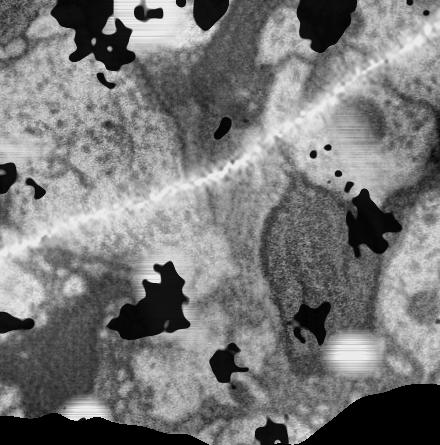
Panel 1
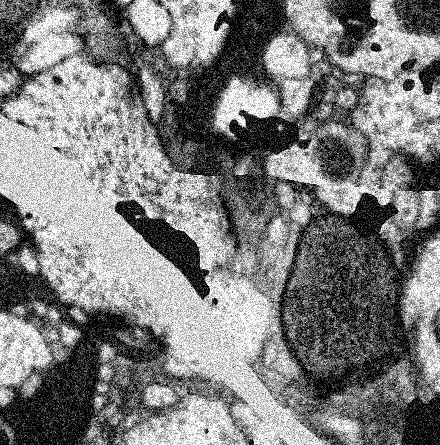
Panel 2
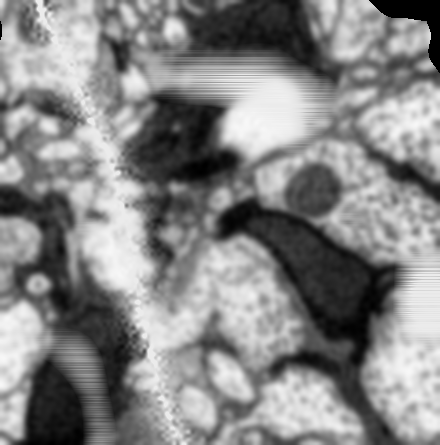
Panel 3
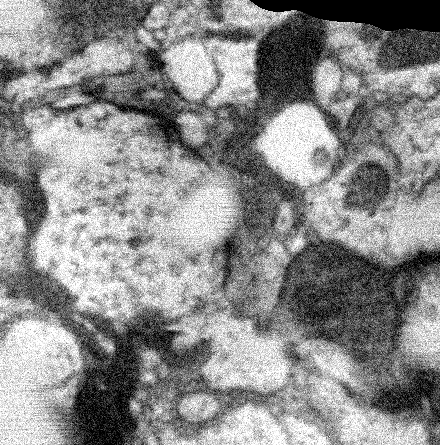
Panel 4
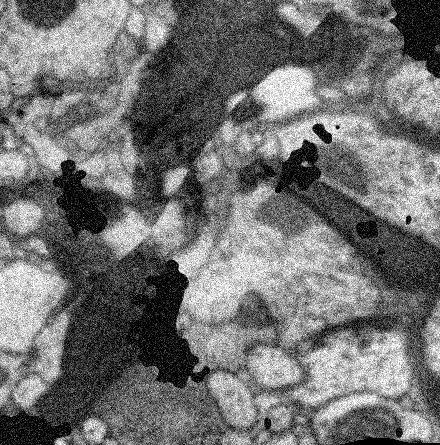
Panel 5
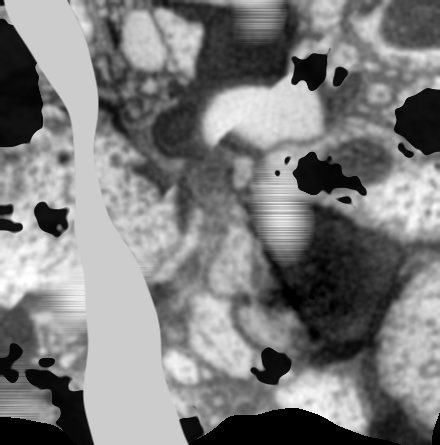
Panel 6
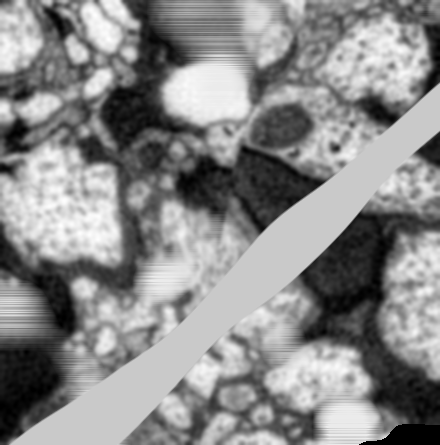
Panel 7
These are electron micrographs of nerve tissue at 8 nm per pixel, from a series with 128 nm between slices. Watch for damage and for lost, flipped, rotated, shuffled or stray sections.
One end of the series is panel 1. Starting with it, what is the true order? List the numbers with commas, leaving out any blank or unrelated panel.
1, 2, 4, 6, 7, 3, 5

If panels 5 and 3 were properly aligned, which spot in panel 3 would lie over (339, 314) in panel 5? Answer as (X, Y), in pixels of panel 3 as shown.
(283, 343)

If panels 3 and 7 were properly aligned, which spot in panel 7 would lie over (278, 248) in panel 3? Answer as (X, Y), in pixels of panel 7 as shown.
(242, 181)

